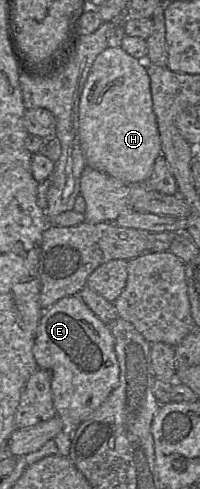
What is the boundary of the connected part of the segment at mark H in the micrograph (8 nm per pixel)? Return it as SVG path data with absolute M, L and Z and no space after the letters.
M108 46L93 62L79 102L79 139L87 166L127 184L145 183L151 176L156 158L162 155L146 68L144 61L130 56L121 46Z

